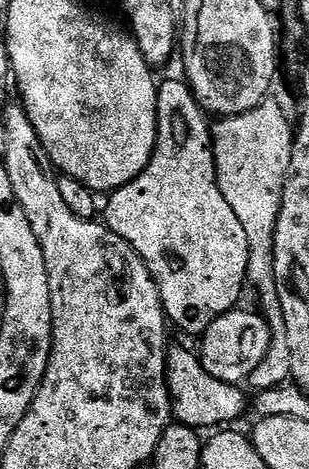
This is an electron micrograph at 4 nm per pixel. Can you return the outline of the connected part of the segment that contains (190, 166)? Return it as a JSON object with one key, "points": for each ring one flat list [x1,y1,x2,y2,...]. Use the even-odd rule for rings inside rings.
{"points":[[182,78,179,79,167,79,164,83,162,80,158,84,157,137,155,138,155,152,151,155,151,164,132,183,126,183,124,187,119,187,116,191,110,192,108,199,111,200,107,203,105,222,110,231,117,233,117,237,121,237,121,241,128,243,139,254,141,261,149,269,163,302,163,313,168,320,174,326,176,323,185,334,199,337,209,329,209,325,213,325,213,321,217,321,217,317,236,310,240,306,239,298,243,295,243,286,246,288,249,283,247,270,249,269,251,250,249,249,249,237,245,237,245,229,241,225,241,221,237,221,237,213,233,213,233,209,229,209,229,201,225,201,215,176,215,152,213,150,211,127,209,122,207,123,208,116,200,107,199,102,196,101,194,95,191,94,190,86]]}

